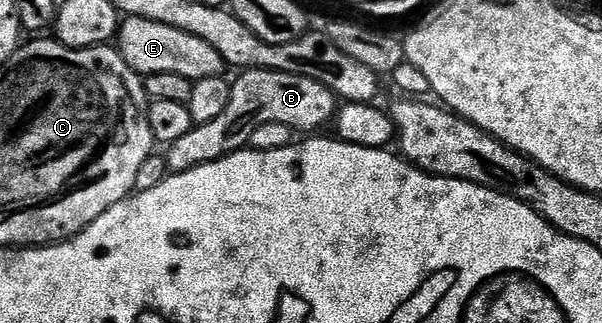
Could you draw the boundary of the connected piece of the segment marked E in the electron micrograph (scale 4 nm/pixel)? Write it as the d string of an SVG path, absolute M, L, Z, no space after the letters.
M123 17L116 35L116 49L128 64L128 68L132 68L138 76L172 72L195 83L205 78L219 77L224 70L220 52L216 52L212 44L200 40L200 36L192 36L192 32L180 32L180 28L172 28L156 20Z

